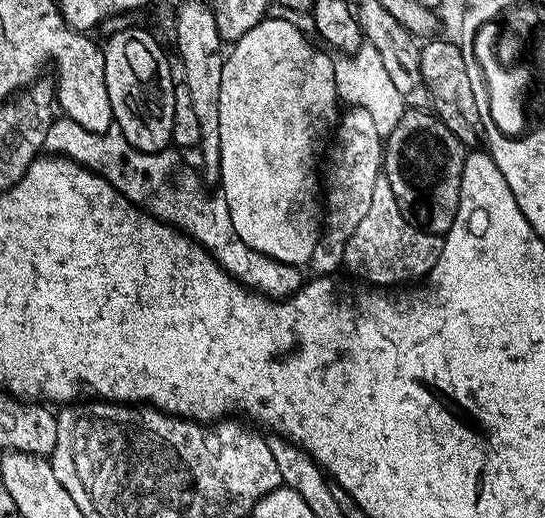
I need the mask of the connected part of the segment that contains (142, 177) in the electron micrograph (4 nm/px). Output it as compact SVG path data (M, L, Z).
M57 115L47 131L44 152L78 161L84 169L107 179L107 183L114 185L132 205L188 233L229 272L230 277L236 278L245 288L274 299L291 297L301 288L302 270L247 247L247 243L235 235L235 223L231 223L224 196L212 197L205 181L196 172L193 174L189 169L181 169L181 161L172 148L163 149L160 153L144 153L131 147L116 127L105 133L96 133L87 131L87 127L75 123L75 119Z

